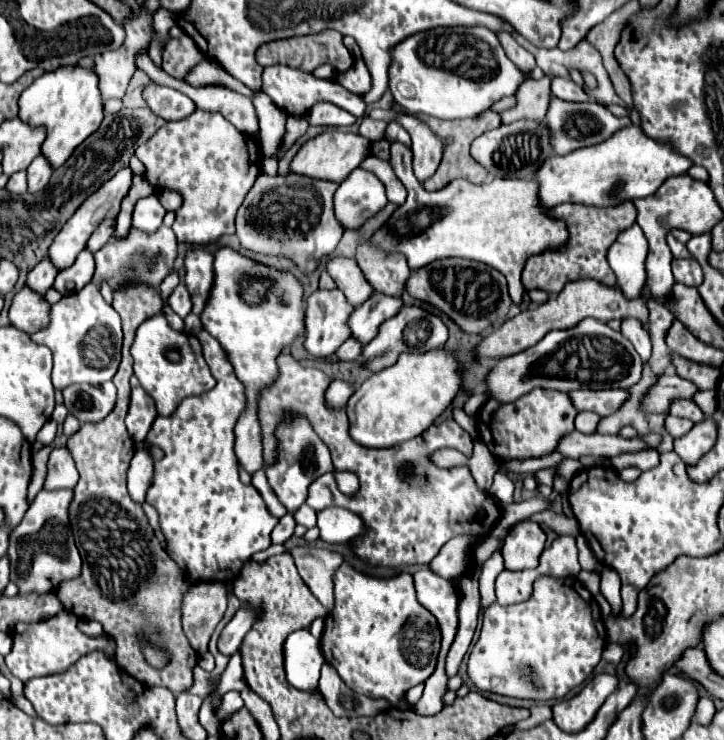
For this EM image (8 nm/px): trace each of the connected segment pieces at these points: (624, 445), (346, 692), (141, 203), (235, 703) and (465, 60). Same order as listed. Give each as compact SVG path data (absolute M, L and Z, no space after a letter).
M579 431L565 435L559 443L559 451L571 459L579 459L583 455L601 455L611 459L621 453L633 453L643 449L649 449L649 445L641 437L625 439L621 435L601 435L601 433L585 435Z
M325 663L321 669L319 691L325 697L329 709L337 717L361 717L361 715L377 715L389 707L383 699L371 699L351 691L339 677L339 673Z
M149 195L145 199L139 199L133 211L133 227L145 231L145 233L153 233L161 227L163 223L163 205L159 203L159 199L155 195Z
M227 691L227 693L223 695L223 701L221 701L221 709L219 709L217 719L223 721L223 719L227 719L231 713L239 711L241 707L243 707L243 699L241 699L239 691Z
M481 25L475 27L443 27L429 31L429 49L427 49L427 31L411 35L409 39L401 41L393 49L393 63L389 69L389 89L393 91L393 98L397 103L394 110L399 115L415 115L425 113L439 119L465 119L475 117L481 111L489 109L493 103L501 101L503 97L511 97L517 93L517 87L525 81L521 69L505 55L497 35Z

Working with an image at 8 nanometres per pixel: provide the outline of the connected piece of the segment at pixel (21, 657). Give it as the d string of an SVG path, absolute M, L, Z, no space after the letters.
M63 609L57 615L53 615L51 619L45 619L41 623L17 623L11 633L13 649L9 655L5 655L5 663L7 663L9 671L17 679L27 683L33 677L67 671L71 663L75 663L81 655L85 655L89 651L105 651L107 655L109 653L115 655L115 643L111 637L107 637L105 633L101 633L97 637L89 637L83 631L79 631L77 621L79 621L79 617L75 617Z

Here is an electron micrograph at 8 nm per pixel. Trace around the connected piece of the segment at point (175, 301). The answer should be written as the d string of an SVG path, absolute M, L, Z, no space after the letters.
M179 283L179 285L173 289L173 293L171 293L169 299L167 299L167 305L169 305L181 319L185 319L185 317L191 313L189 291L187 291L187 287L185 287L183 283Z

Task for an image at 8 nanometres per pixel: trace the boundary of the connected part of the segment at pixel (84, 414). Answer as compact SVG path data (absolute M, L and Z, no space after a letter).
M111 381L95 387L95 385L69 385L63 389L65 407L71 415L75 415L81 423L101 421L115 407L115 385Z

